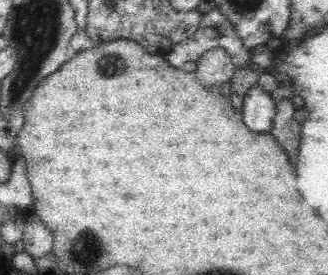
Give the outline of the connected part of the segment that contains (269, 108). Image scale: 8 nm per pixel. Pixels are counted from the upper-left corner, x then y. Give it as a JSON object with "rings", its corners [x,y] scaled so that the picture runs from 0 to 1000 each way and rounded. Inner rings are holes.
{"rings":[[[790,316],[765,324],[744,349],[741,444],[759,473],[784,484],[826,484],[845,407],[829,345]]]}

